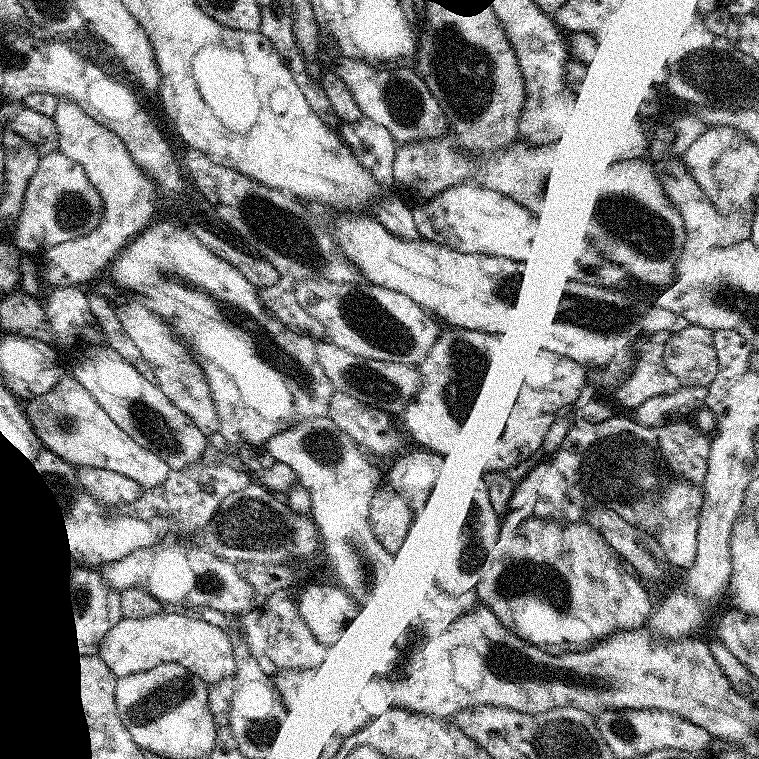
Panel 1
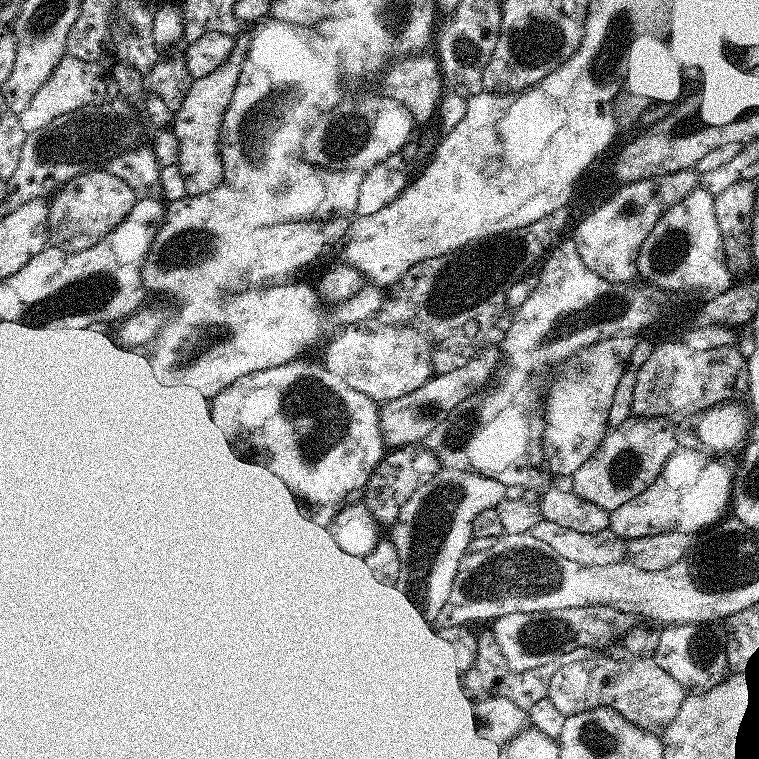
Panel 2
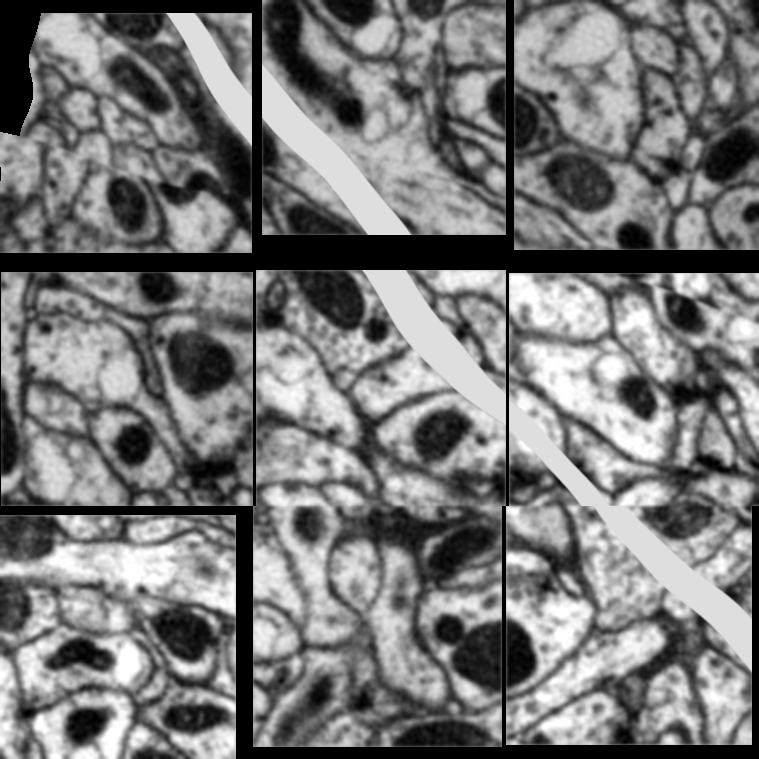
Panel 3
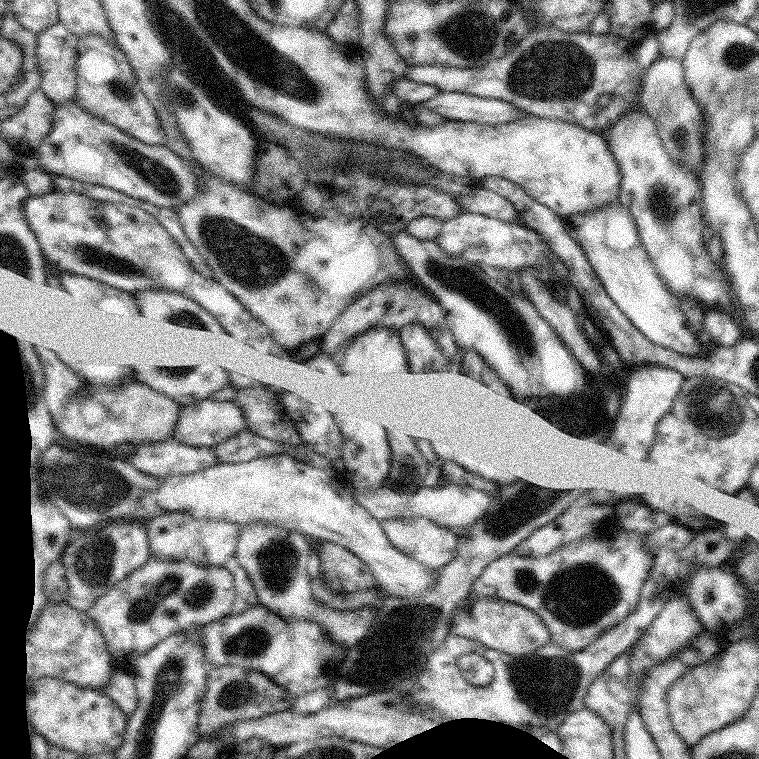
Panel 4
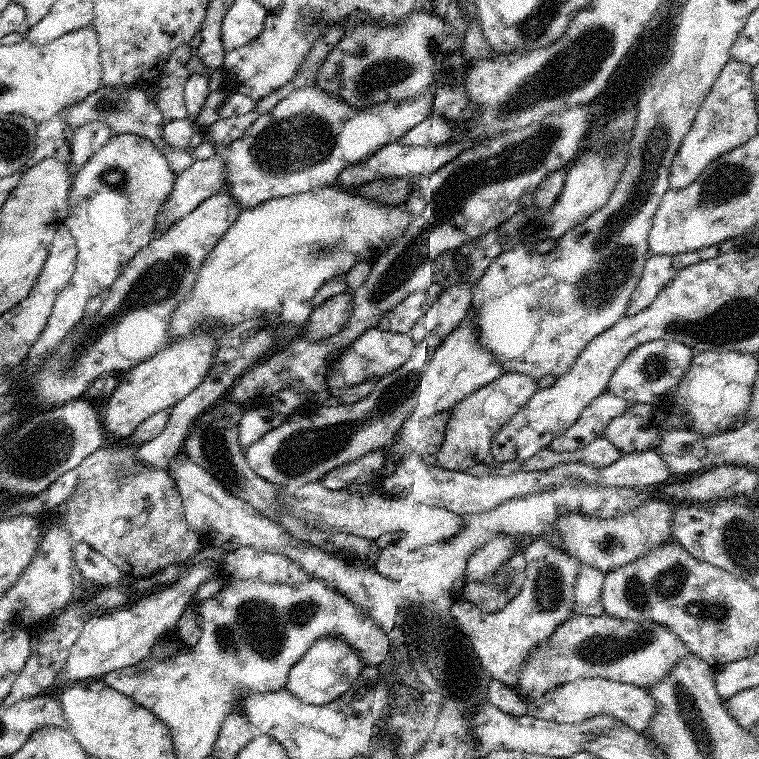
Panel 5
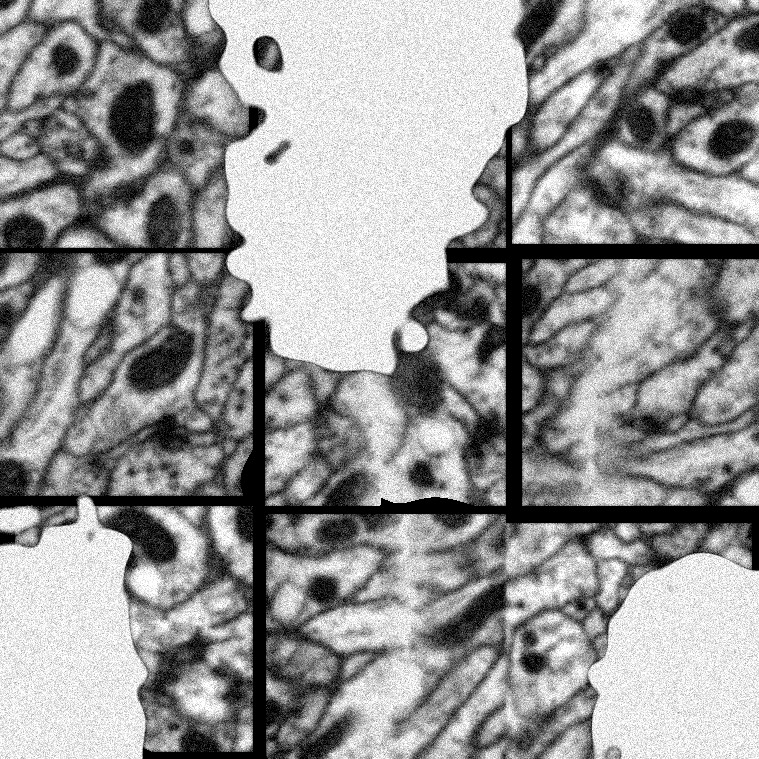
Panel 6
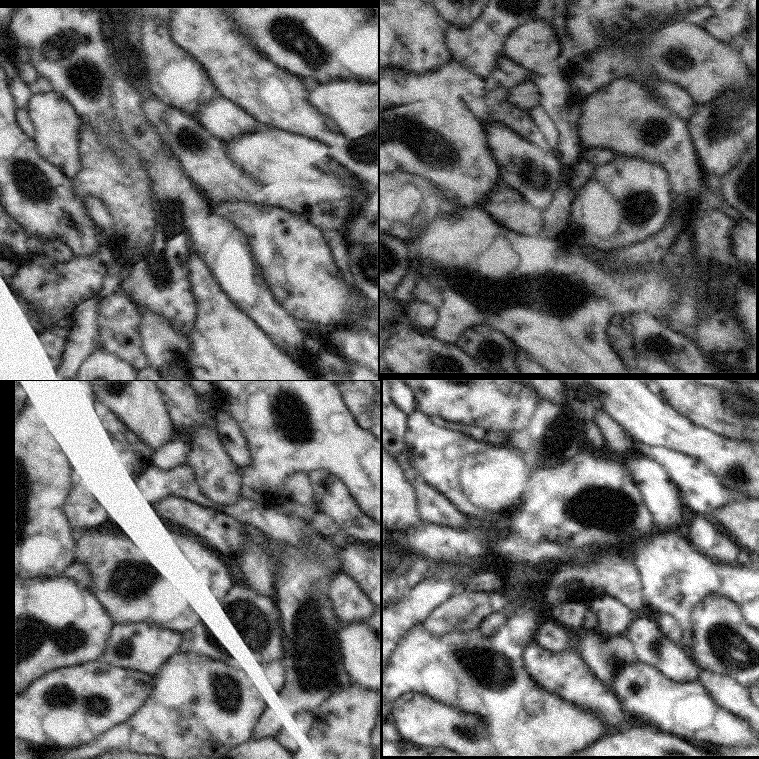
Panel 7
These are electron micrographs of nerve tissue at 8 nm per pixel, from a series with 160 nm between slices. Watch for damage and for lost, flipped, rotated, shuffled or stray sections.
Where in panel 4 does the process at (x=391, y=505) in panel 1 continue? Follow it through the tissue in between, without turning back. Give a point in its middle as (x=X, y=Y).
(x=426, y=544)

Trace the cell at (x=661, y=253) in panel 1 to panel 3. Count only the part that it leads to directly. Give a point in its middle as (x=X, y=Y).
(x=624, y=217)

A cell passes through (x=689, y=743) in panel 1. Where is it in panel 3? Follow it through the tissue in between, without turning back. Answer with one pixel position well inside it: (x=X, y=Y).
(x=598, y=719)

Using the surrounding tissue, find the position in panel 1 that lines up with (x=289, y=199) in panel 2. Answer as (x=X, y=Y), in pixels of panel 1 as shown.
(x=458, y=159)

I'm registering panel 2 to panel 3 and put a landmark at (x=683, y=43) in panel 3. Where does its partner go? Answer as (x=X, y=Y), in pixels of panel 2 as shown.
(x=190, y=49)

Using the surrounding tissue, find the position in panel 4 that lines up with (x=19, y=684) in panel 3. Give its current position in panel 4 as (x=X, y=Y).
(x=109, y=639)

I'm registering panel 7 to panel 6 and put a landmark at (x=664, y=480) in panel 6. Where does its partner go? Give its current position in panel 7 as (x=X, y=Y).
(x=275, y=563)

